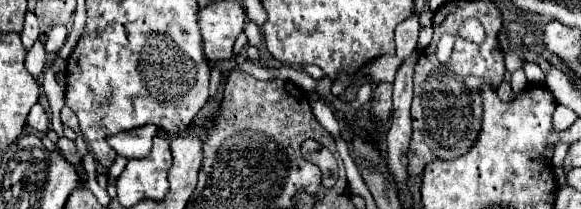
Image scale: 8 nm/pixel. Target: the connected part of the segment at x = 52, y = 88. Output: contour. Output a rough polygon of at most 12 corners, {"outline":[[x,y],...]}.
{"outline":[[59,58],[43,74],[43,92],[51,106],[51,124],[63,136],[59,112],[65,106],[65,88],[55,80],[55,70],[65,68]]}

